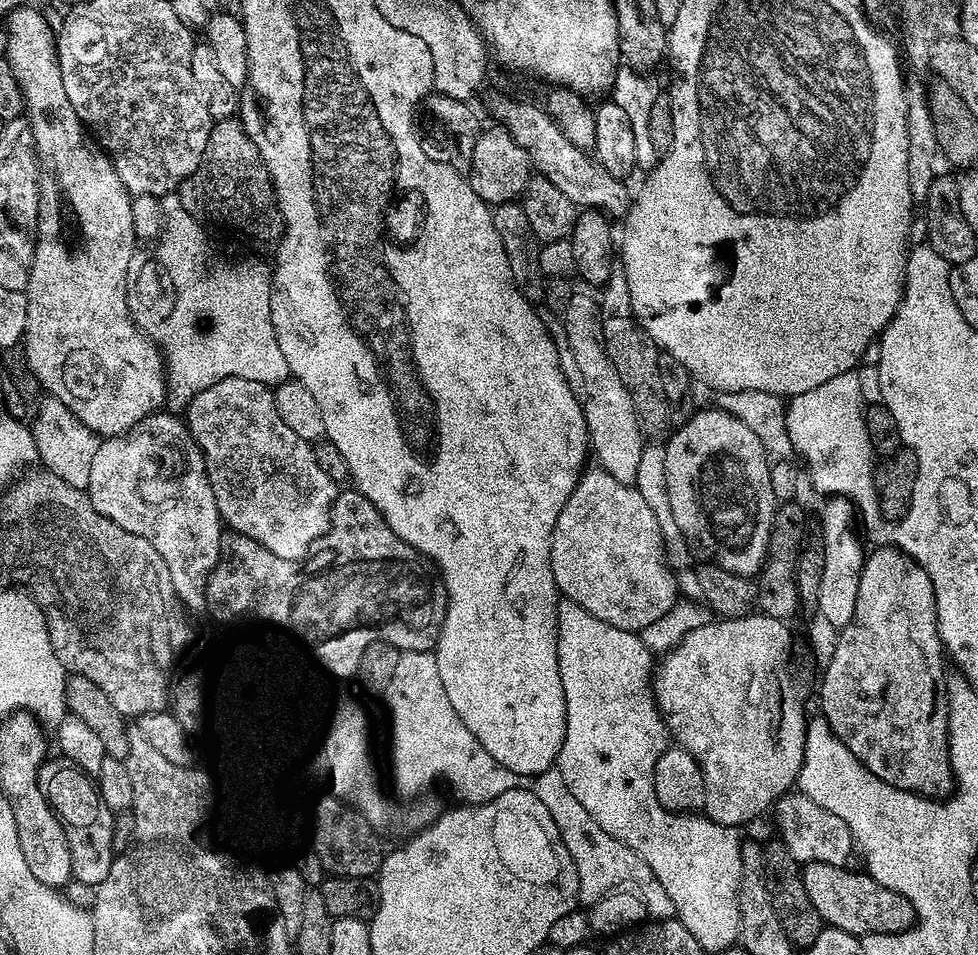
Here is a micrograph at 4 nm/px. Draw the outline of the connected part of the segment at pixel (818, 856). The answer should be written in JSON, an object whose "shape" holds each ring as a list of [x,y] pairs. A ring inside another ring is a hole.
{"shape":[[[789,790],[779,796],[774,805],[776,812],[776,828],[778,839],[790,850],[796,863],[803,866],[810,862],[824,862],[843,868],[847,860],[854,856],[854,845],[846,822],[838,818],[838,814],[830,814],[830,810],[822,810],[818,802],[805,796],[799,790]]]}

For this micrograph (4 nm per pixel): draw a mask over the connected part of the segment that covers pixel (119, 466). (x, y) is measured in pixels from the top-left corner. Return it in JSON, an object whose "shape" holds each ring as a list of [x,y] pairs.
{"shape":[[[161,410],[147,416],[141,424],[134,425],[121,436],[101,439],[94,454],[94,462],[90,462],[90,482],[86,491],[94,511],[107,516],[122,530],[146,538],[158,550],[166,562],[166,570],[170,570],[170,582],[177,601],[188,610],[200,607],[203,609],[206,604],[204,587],[208,584],[208,575],[222,559],[222,521],[214,502],[214,490],[210,486],[208,472],[204,468],[204,455],[188,433],[187,423],[176,416],[179,415]]]}

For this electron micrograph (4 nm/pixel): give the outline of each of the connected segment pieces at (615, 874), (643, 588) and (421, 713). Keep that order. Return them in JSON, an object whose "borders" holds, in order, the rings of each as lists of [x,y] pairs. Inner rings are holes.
{"borders":[[[[549,770],[531,777],[530,787],[533,794],[546,798],[550,814],[556,819],[562,842],[566,850],[570,850],[570,858],[574,858],[574,866],[580,879],[578,900],[581,905],[591,906],[608,893],[631,886],[640,896],[647,915],[652,920],[671,920],[675,917],[674,902],[670,902],[670,894],[662,890],[658,878],[654,878],[652,871],[635,852],[606,834],[606,830],[602,830],[602,826],[598,826],[598,822],[594,822],[590,814],[586,814],[582,802],[578,802],[578,798],[570,794],[566,782],[562,782],[559,770]]],[[[599,466],[585,467],[570,498],[566,498],[566,506],[562,506],[562,514],[558,514],[558,522],[554,522],[550,566],[557,593],[565,601],[582,606],[582,610],[610,626],[618,626],[618,630],[638,634],[646,626],[658,622],[658,618],[678,603],[676,575],[664,553],[662,530],[658,530],[658,518],[654,518],[650,502],[638,494],[635,486],[618,482]]],[[[401,652],[398,667],[394,673],[394,682],[390,682],[386,693],[388,712],[392,715],[392,780],[396,788],[404,796],[419,797],[435,780],[448,780],[448,784],[461,796],[465,805],[489,804],[498,794],[506,794],[506,790],[517,787],[517,777],[490,754],[466,730],[462,718],[454,714],[454,706],[450,706],[450,698],[446,698],[446,690],[442,690],[442,678],[438,678],[438,662],[432,652]]]]}

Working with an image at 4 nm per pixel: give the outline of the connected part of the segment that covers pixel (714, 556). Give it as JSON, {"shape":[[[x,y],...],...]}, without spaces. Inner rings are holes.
{"shape":[[[717,408],[693,411],[688,421],[679,425],[675,431],[667,437],[664,453],[666,494],[670,498],[670,510],[674,510],[678,530],[682,530],[684,539],[693,549],[701,548],[708,555],[705,557],[722,570],[734,575],[755,577],[764,567],[768,539],[772,533],[772,515],[778,507],[776,496],[771,490],[769,453],[765,452],[762,442],[758,442],[758,437],[747,428],[746,422],[738,422],[734,414],[726,414]]]}

